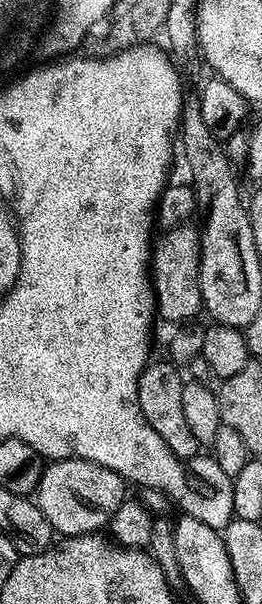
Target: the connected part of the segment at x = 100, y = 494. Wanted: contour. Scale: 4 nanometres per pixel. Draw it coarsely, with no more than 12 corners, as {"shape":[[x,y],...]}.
{"shape":[[44,464],[33,500],[64,538],[99,533],[125,499],[109,467]]}

